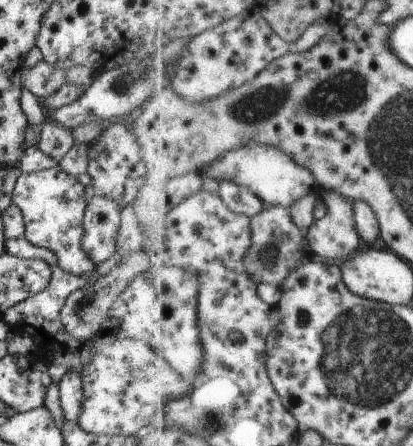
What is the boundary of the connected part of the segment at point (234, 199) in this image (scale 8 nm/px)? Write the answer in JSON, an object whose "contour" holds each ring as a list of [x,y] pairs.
{"contour":[[[222,181],[219,184],[219,194],[236,214],[248,215],[253,219],[265,211],[265,202],[249,188],[234,181]]]}

